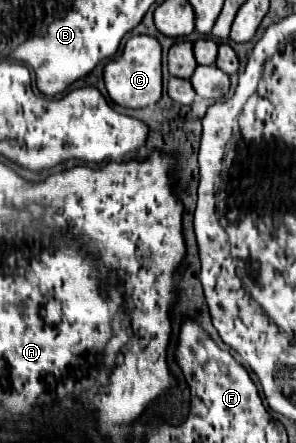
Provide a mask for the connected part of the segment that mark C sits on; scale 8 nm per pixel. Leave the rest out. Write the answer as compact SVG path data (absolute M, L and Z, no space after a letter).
M131 36L121 56L113 58L103 72L109 98L123 108L145 108L159 102L163 92L161 44L153 36Z

